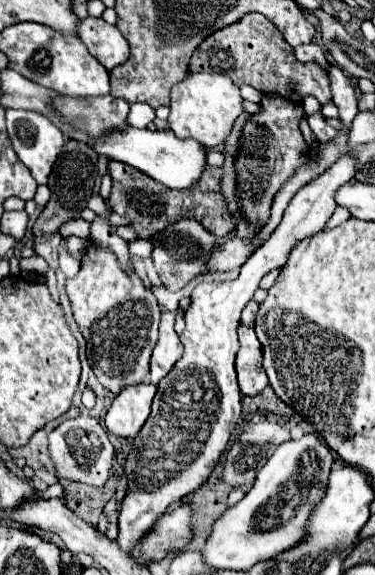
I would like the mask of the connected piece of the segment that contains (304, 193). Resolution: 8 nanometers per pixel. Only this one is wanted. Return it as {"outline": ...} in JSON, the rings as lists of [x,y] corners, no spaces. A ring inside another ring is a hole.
{"outline":[[[344,155],[330,167],[330,171],[326,171],[326,175],[320,175],[318,179],[310,181],[306,187],[302,187],[292,197],[292,201],[286,207],[286,213],[282,217],[282,223],[276,227],[276,231],[270,235],[270,239],[242,265],[242,273],[238,279],[224,281],[224,283],[200,283],[194,289],[192,303],[186,309],[186,329],[180,335],[180,341],[184,345],[184,355],[174,365],[170,375],[160,381],[158,395],[154,395],[150,419],[146,421],[146,427],[142,427],[142,431],[134,437],[134,447],[132,447],[134,451],[128,453],[126,463],[124,463],[124,471],[128,477],[128,491],[126,491],[126,497],[122,501],[122,507],[120,507],[122,513],[118,519],[118,527],[120,527],[118,545],[124,551],[130,551],[134,547],[134,543],[138,543],[138,539],[142,539],[146,535],[146,531],[152,529],[154,521],[166,511],[166,507],[182,501],[186,495],[196,491],[202,483],[206,483],[206,479],[214,471],[214,467],[216,467],[220,455],[224,453],[228,439],[236,427],[236,421],[240,417],[240,389],[238,389],[236,371],[234,371],[234,357],[238,353],[236,329],[240,325],[240,313],[246,307],[246,303],[252,299],[254,291],[258,289],[260,279],[264,275],[268,275],[272,269],[280,269],[282,265],[286,265],[290,251],[302,239],[316,235],[318,231],[324,229],[326,221],[332,217],[332,213],[336,209],[334,191],[342,183],[350,181],[352,177],[354,177],[354,157]],[[196,385],[200,387],[198,397],[196,395],[194,397],[178,397],[178,393],[194,393]]]}

